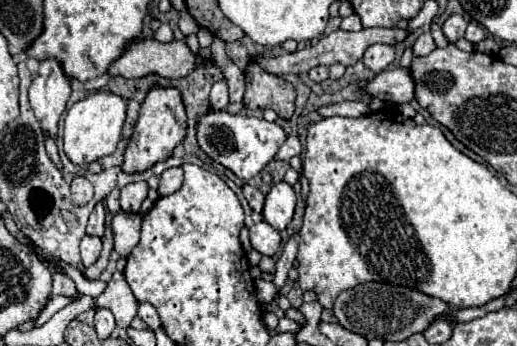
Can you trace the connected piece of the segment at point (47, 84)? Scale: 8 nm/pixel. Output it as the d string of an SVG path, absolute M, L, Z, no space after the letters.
M47 58L39 64L39 72L29 88L31 108L41 122L41 128L53 138L57 134L57 122L65 110L71 94L71 78L63 72L57 58Z

